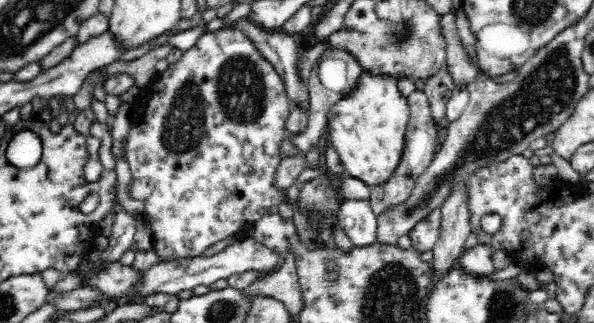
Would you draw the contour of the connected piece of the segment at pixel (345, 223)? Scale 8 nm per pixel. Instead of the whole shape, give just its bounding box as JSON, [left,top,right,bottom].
[338,199,378,247]

